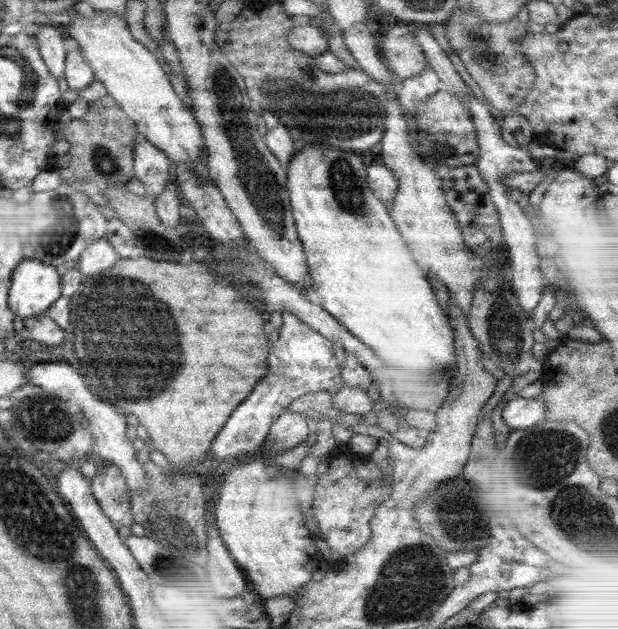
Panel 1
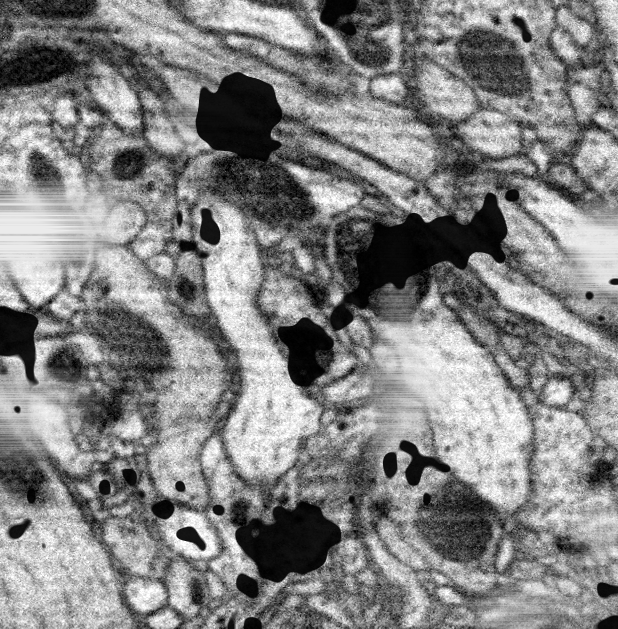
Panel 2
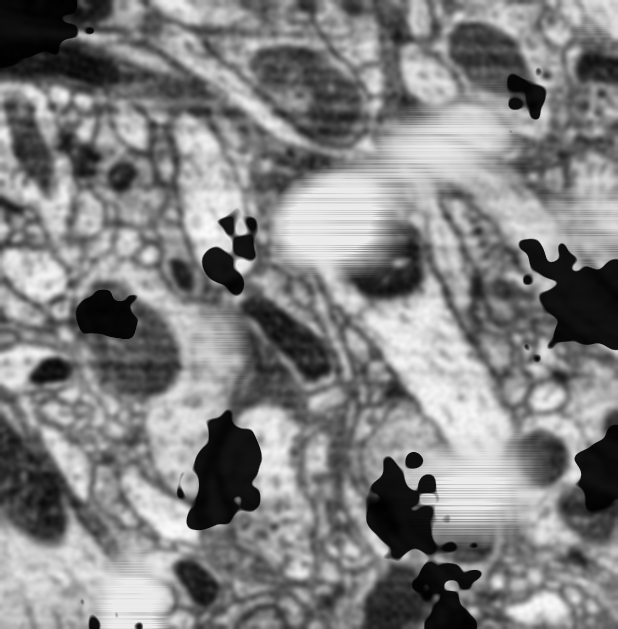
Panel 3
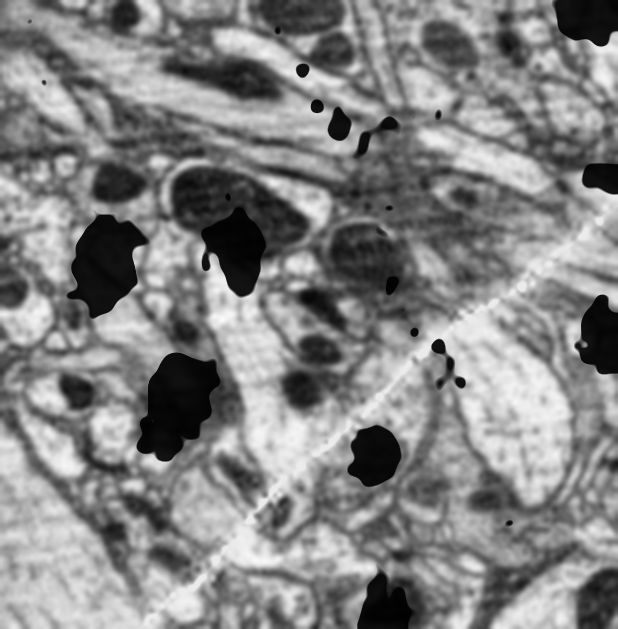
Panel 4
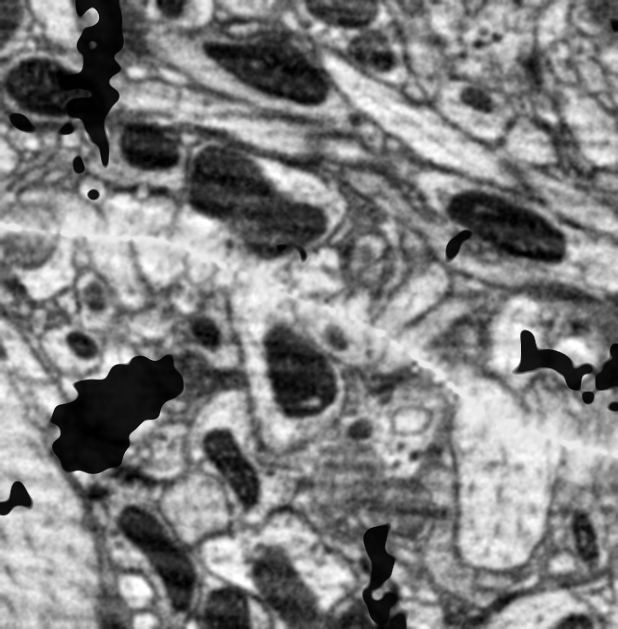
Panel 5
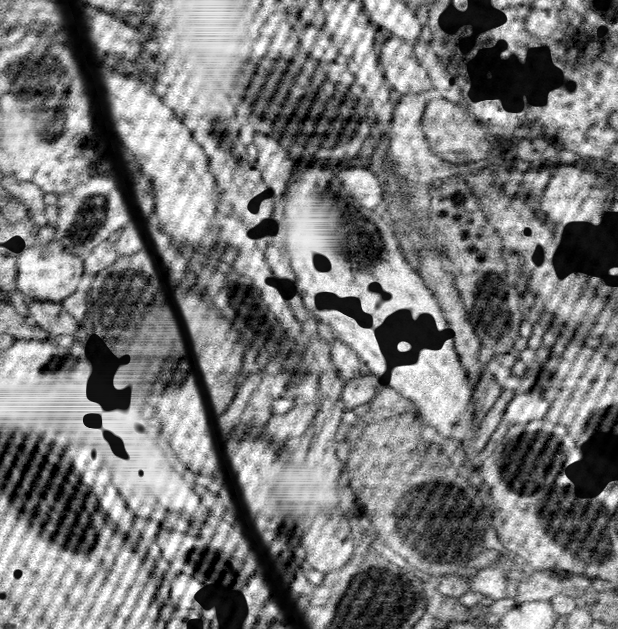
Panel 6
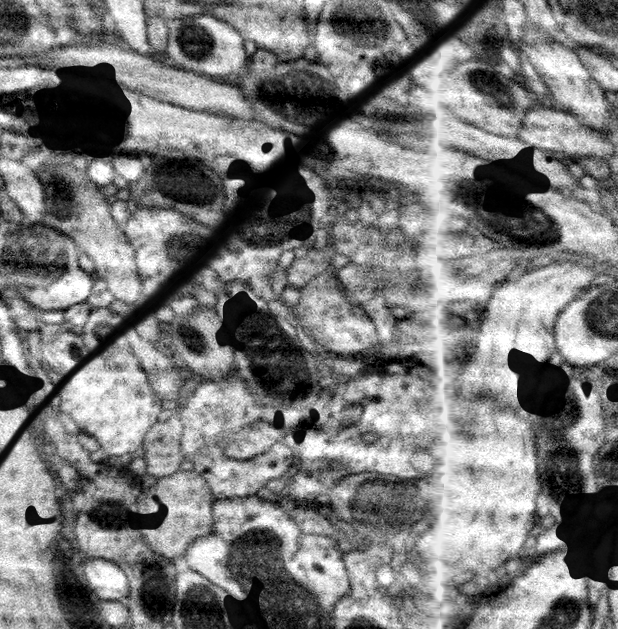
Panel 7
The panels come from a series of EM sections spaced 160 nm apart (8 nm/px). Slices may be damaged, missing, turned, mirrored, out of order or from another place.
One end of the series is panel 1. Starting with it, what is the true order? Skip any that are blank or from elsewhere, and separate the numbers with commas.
1, 6, 3, 2, 4, 5, 7

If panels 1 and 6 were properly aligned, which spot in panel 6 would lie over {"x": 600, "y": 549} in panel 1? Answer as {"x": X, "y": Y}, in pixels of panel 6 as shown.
{"x": 589, "y": 553}

